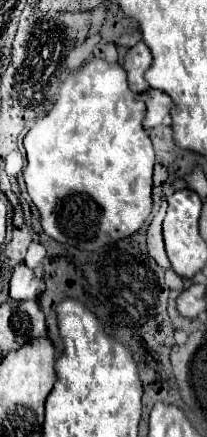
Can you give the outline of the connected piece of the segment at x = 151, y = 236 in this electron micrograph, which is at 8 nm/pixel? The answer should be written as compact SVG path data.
M163 200L161 208L159 208L159 214L153 218L153 222L147 230L147 250L149 250L149 256L153 256L153 260L157 260L157 264L167 270L167 268L171 268L171 264L167 260L165 246L163 246L163 236L161 236L161 222L163 222L163 216L165 216L165 208L167 208L167 202Z

